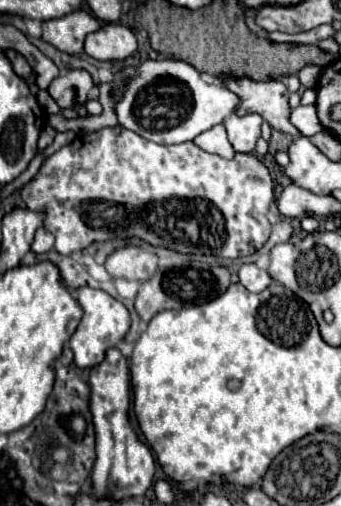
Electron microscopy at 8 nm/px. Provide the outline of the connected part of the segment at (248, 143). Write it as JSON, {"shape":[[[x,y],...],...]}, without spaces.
{"shape":[[[248,113],[242,117],[240,115],[228,117],[224,127],[228,131],[228,141],[232,143],[234,151],[252,153],[256,147],[256,139],[260,137],[260,125],[262,117],[256,113]]]}

